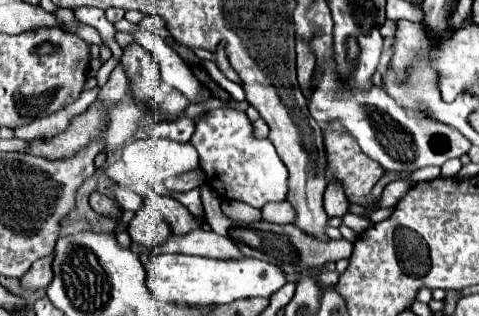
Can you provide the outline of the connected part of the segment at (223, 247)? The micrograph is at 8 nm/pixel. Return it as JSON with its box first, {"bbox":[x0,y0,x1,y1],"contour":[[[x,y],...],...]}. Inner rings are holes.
{"bbox":[161,228,245,260],"contour":[[[197,228],[195,232],[189,232],[187,236],[171,236],[167,244],[161,248],[163,254],[167,252],[183,252],[183,254],[195,254],[215,260],[243,260],[245,254],[235,246],[229,238],[213,232]]]}

